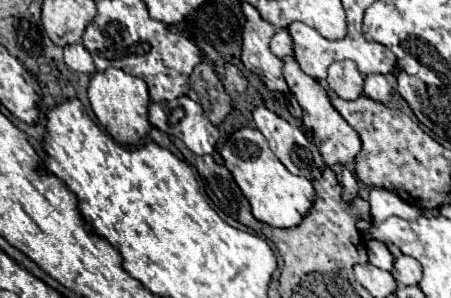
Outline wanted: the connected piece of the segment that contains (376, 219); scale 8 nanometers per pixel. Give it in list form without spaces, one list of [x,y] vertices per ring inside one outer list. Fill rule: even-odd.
[[[372,188],[368,204],[370,204],[370,222],[372,224],[382,224],[390,216],[398,216],[404,220],[416,220],[422,214],[420,208],[410,206],[400,196],[392,194],[390,190],[384,190],[384,188]]]

